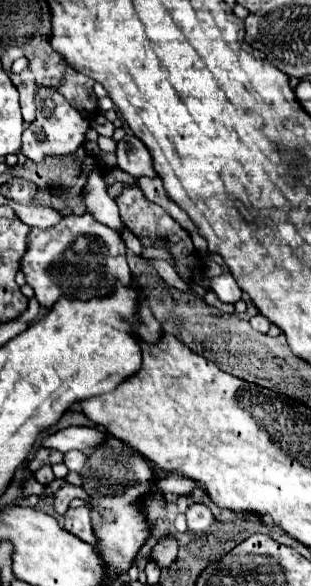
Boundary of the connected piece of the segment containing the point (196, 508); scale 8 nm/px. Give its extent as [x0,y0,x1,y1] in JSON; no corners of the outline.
[185,503,215,531]

